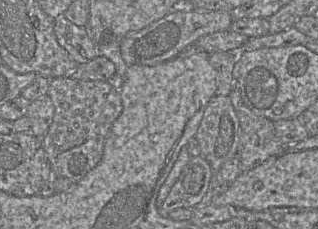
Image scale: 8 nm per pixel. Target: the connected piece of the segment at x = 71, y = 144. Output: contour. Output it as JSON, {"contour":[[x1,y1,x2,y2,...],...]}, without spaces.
{"contour":[[57,77,50,80,48,96,53,101,55,114,50,128,41,138,43,149,56,176,77,183,103,157,105,140,123,110,120,90,106,81]]}

